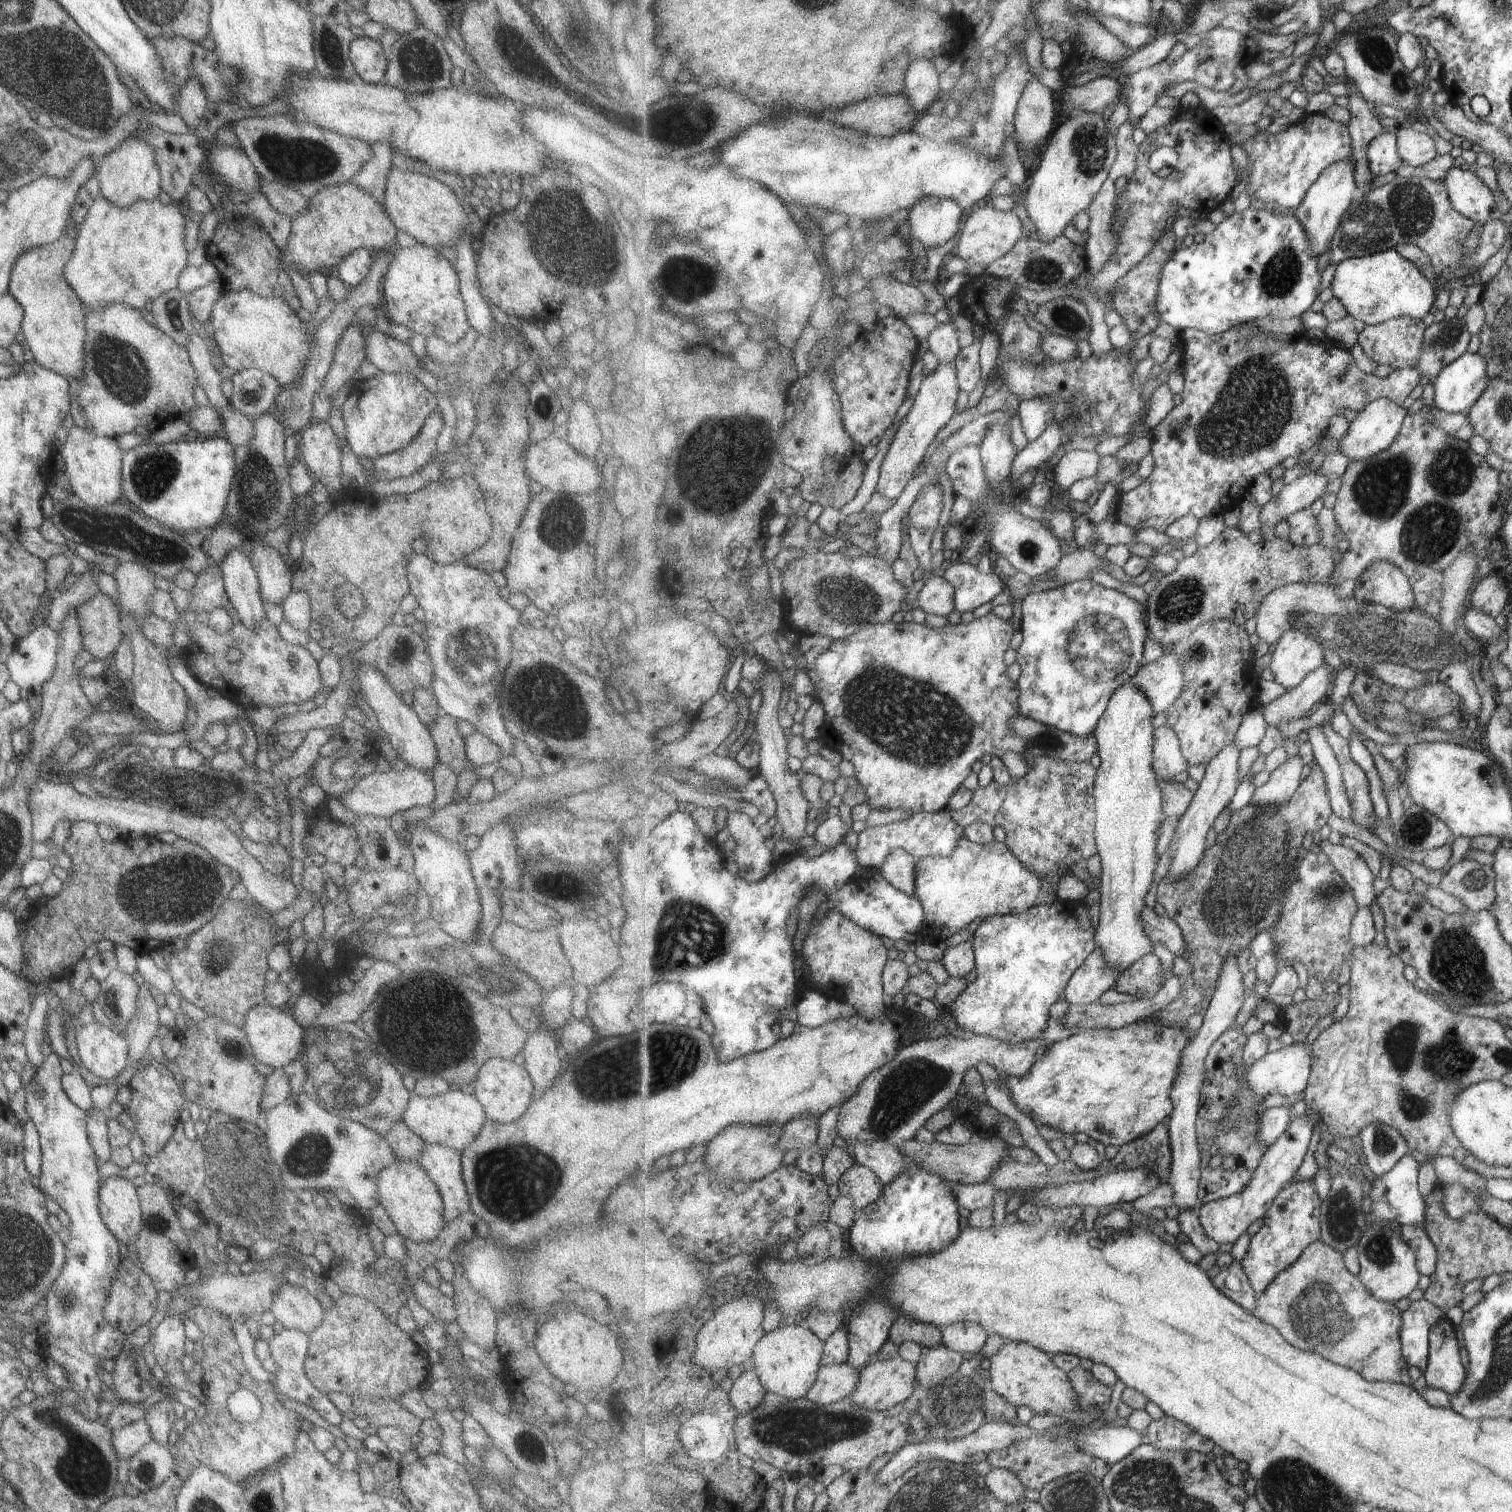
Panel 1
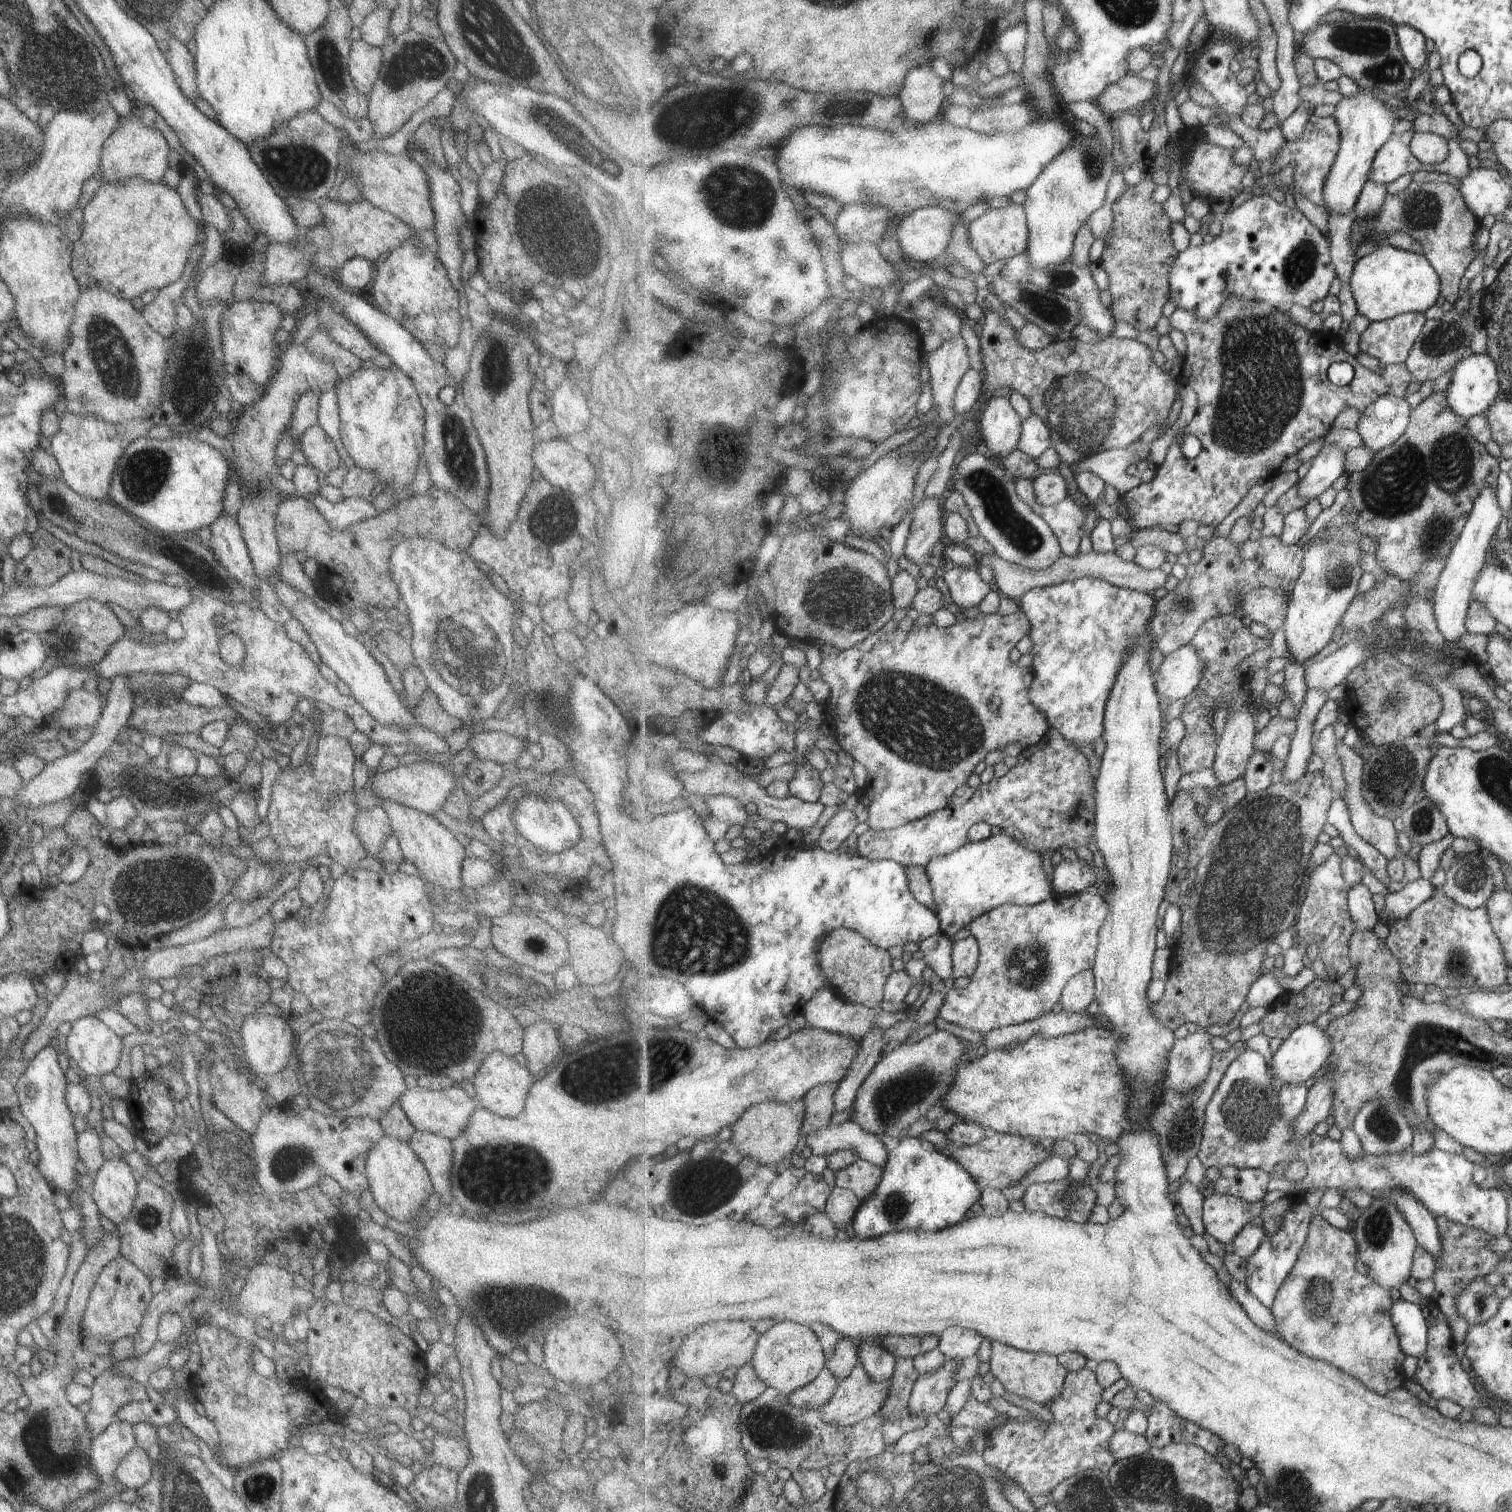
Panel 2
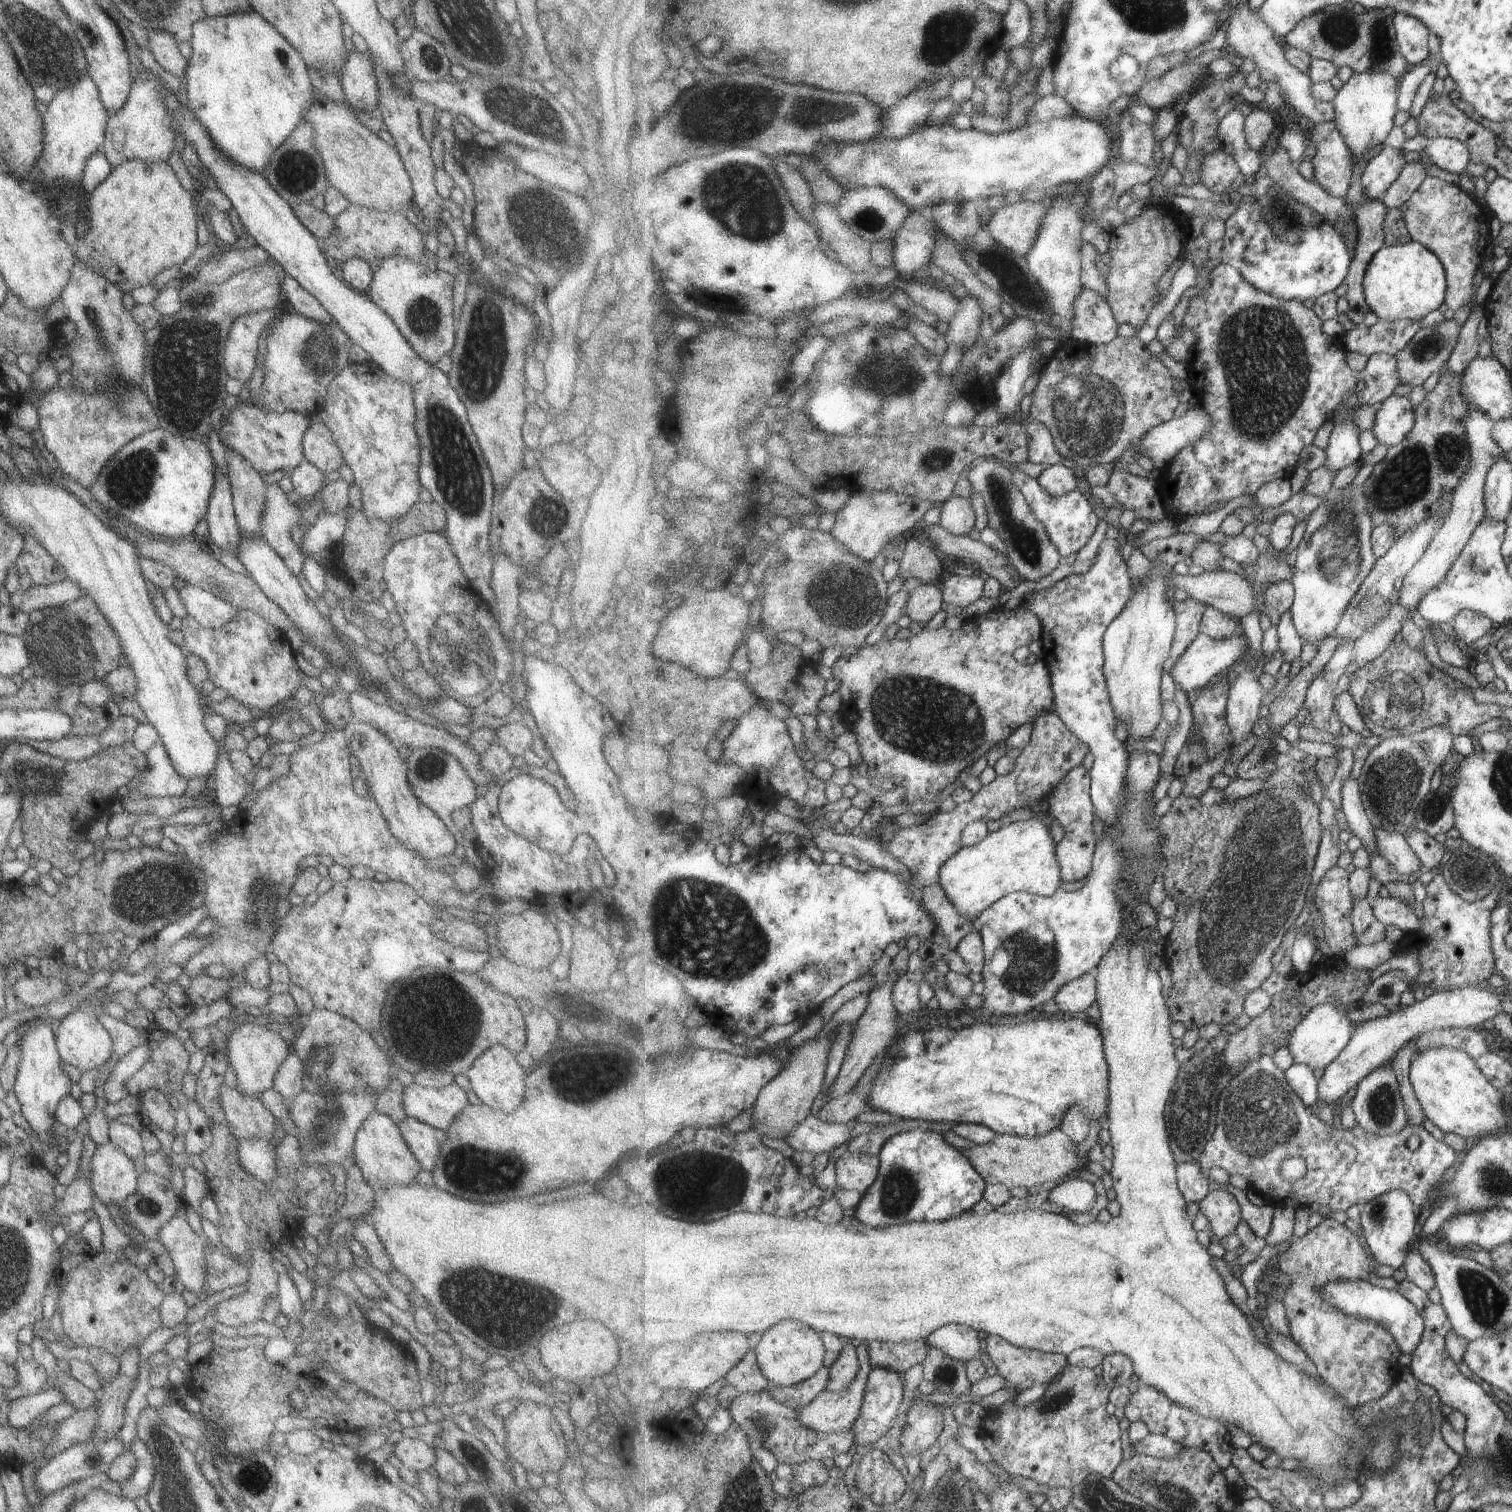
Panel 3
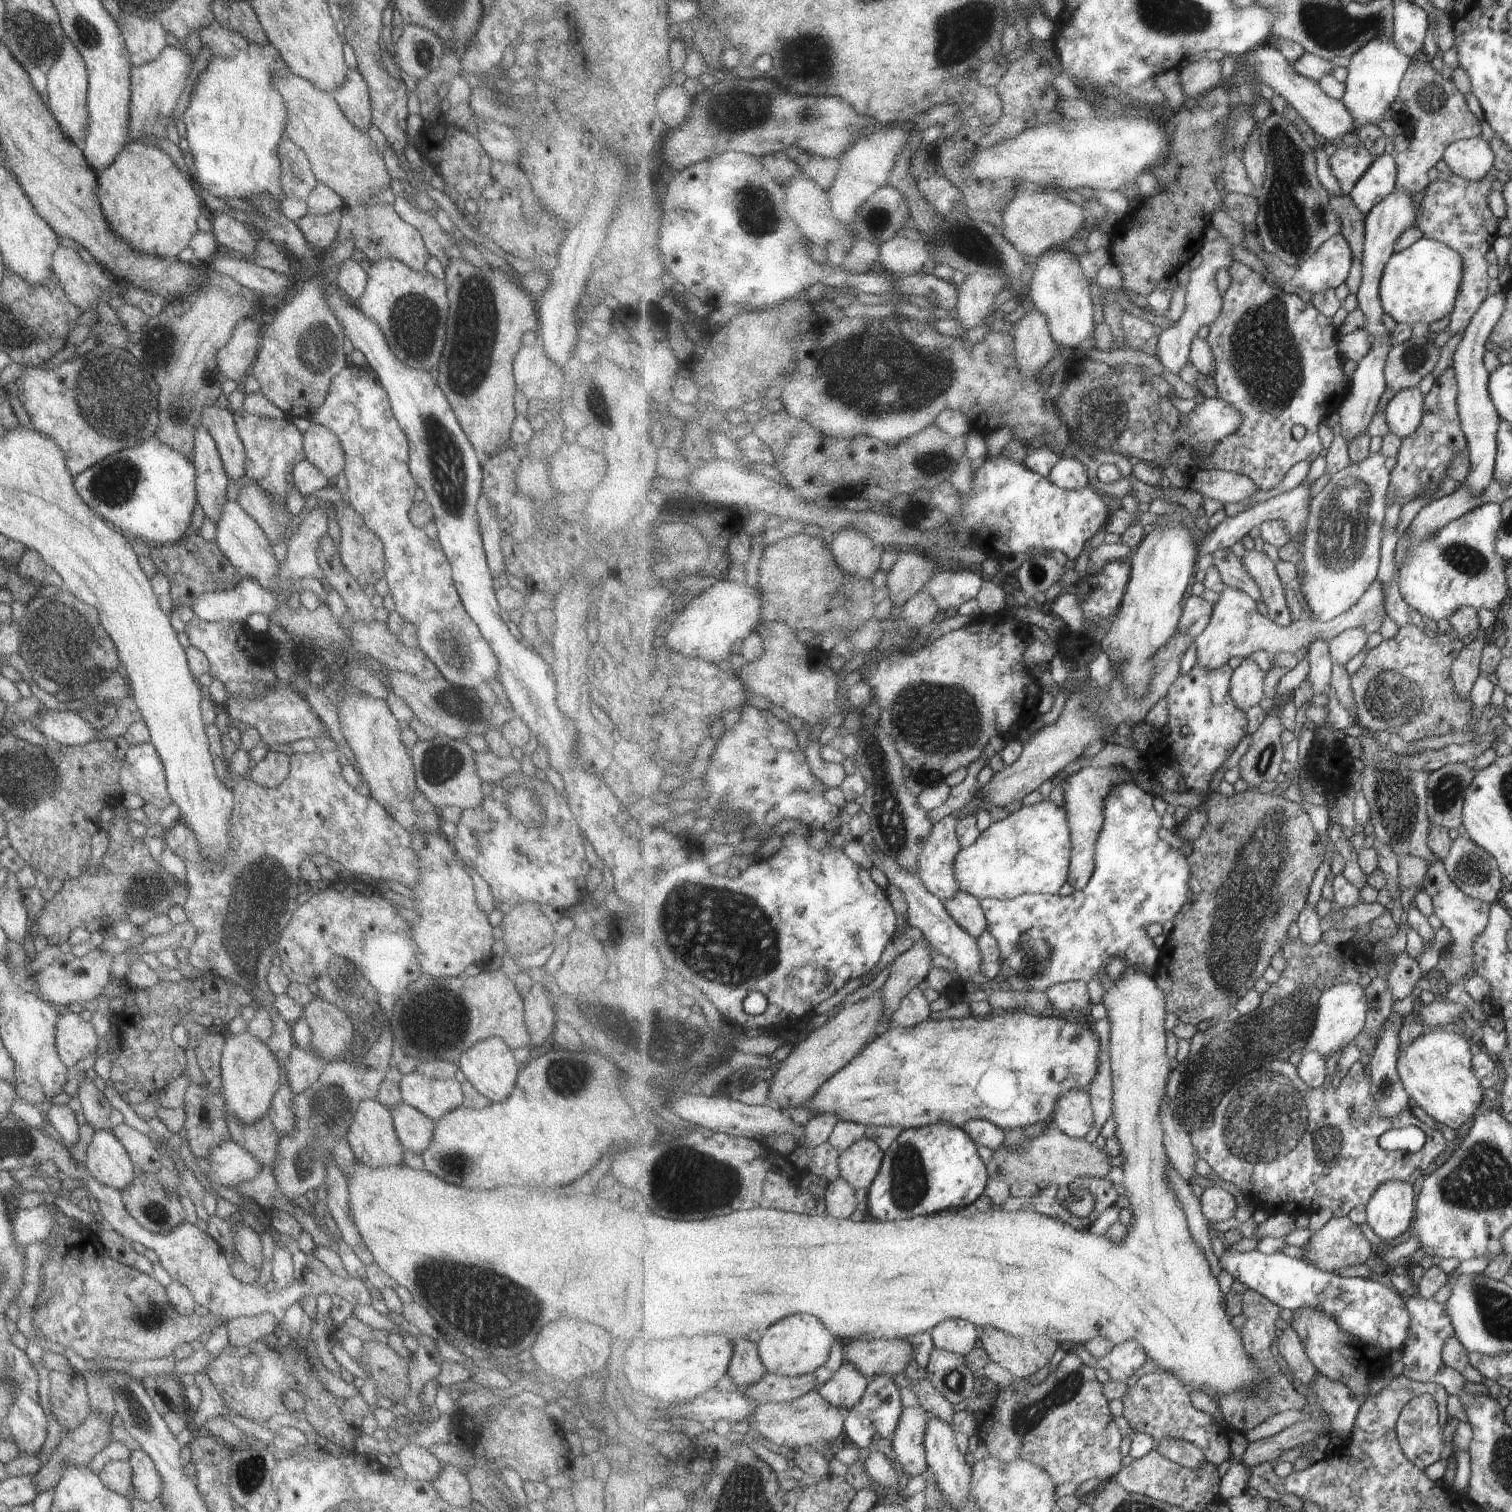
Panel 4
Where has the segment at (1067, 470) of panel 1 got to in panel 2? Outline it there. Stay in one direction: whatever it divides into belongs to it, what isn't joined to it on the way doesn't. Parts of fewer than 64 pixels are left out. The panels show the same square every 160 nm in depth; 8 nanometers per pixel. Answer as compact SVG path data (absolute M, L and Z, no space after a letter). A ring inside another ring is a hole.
M1136 441L1122 449L1109 449L1083 459L1079 464L1072 464L1071 470L1078 473L1093 473L1100 476L1107 485L1113 486L1119 496L1123 496L1140 484L1139 477L1127 474L1125 470L1149 456L1149 447L1144 448L1143 442Z

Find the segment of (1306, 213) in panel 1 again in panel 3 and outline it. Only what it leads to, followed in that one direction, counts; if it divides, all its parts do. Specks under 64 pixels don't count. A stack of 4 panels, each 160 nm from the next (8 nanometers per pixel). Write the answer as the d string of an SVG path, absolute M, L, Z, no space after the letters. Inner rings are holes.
M1374 70L1354 73L1338 91L1332 102L1336 108L1334 121L1356 160L1369 155L1379 145L1385 145L1387 136L1395 128L1395 114L1401 107L1398 102L1399 91L1399 79L1391 73L1375 73Z

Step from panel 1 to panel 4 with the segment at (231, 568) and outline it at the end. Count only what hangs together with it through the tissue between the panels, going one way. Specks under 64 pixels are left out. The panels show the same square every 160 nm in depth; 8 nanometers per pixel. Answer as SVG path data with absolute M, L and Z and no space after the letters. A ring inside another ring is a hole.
M201 424L194 428L191 456L196 472L196 502L201 506L204 516L215 525L227 501L225 492L229 480L223 470L215 443Z

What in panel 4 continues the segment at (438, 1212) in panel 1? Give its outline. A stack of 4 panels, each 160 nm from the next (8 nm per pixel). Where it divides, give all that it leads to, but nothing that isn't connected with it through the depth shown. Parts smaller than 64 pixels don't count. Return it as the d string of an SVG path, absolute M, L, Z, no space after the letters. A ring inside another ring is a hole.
M374 1098L362 1100L354 1109L350 1123L343 1128L343 1138L347 1141L357 1163L369 1167L388 1167L402 1162L405 1150L392 1127L390 1110Z

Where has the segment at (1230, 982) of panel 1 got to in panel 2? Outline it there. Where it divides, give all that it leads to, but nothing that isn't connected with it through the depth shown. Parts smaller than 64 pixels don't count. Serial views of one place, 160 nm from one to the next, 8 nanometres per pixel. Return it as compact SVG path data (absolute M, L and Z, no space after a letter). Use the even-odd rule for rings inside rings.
M1203 1028L1176 1040L1169 1058L1166 1088L1188 1095L1208 1079L1217 1054L1211 1040L1213 1037Z

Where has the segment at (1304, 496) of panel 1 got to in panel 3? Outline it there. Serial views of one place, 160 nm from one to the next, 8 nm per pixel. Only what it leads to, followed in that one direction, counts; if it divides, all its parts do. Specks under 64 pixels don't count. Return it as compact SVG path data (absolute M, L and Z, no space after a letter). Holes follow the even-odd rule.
M1346 419L1335 426L1325 449L1326 459L1323 466L1326 465L1338 473L1361 460L1364 454L1361 452L1361 442L1359 442L1361 431L1352 419Z

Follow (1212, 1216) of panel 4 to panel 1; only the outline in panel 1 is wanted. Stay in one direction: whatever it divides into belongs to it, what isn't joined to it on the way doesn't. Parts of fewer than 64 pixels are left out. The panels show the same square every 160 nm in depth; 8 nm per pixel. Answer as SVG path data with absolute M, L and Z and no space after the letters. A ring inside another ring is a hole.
M1313 1109L1310 1116L1303 1114L1294 1118L1287 1129L1287 1132L1277 1140L1277 1142L1264 1154L1263 1162L1252 1173L1252 1179L1249 1186L1245 1187L1240 1193L1233 1196L1211 1201L1209 1204L1200 1206L1200 1221L1204 1231L1219 1244L1234 1245L1249 1228L1259 1218L1263 1219L1273 1206L1274 1200L1280 1195L1280 1192L1290 1182L1291 1178L1299 1172L1309 1144L1313 1136L1315 1122L1321 1122L1320 1113Z

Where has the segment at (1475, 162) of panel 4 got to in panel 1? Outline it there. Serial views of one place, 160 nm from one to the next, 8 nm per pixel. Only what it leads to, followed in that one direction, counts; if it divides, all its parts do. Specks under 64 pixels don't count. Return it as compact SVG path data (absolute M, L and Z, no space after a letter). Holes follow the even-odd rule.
M1408 125L1398 126L1394 130L1398 138L1398 151L1405 164L1423 166L1437 158L1437 144L1431 131L1420 133Z

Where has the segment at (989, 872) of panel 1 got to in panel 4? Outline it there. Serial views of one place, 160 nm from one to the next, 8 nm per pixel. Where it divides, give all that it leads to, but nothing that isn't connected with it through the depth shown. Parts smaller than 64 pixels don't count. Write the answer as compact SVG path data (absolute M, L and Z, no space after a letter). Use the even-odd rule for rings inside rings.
M1048 798L1033 805L1023 805L1021 809L1009 814L1002 821L992 823L984 830L979 840L971 846L962 848L955 857L955 878L961 891L983 899L1016 899L1025 893L1057 895L1059 887L1067 884L1072 860L1072 832L1068 821L1068 811L1055 806Z

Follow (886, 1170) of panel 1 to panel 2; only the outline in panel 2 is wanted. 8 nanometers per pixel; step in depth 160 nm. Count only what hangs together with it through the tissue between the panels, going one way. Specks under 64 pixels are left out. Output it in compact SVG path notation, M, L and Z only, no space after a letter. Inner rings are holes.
M851 1119L841 1124L830 1124L816 1135L803 1136L807 1152L829 1156L839 1151L855 1151L861 1159L881 1167L888 1161L886 1144L876 1134L867 1132L860 1124Z

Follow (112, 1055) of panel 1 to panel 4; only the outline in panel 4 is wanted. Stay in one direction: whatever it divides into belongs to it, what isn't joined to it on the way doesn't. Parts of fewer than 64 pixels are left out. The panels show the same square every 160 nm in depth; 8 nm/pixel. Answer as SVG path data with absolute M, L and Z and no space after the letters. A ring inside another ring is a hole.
M60 1010L54 1024L54 1047L59 1060L67 1067L74 1067L77 1060L81 1060L97 1050L97 1035L89 1021L83 1021L77 1013Z

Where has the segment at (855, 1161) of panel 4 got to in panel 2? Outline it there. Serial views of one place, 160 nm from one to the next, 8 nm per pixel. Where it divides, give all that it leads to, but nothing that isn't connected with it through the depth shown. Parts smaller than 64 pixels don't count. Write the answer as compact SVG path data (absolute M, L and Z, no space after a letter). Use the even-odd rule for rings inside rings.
M859 1159L835 1174L837 1187L853 1191L861 1200L867 1200L879 1186L884 1170L872 1162Z

